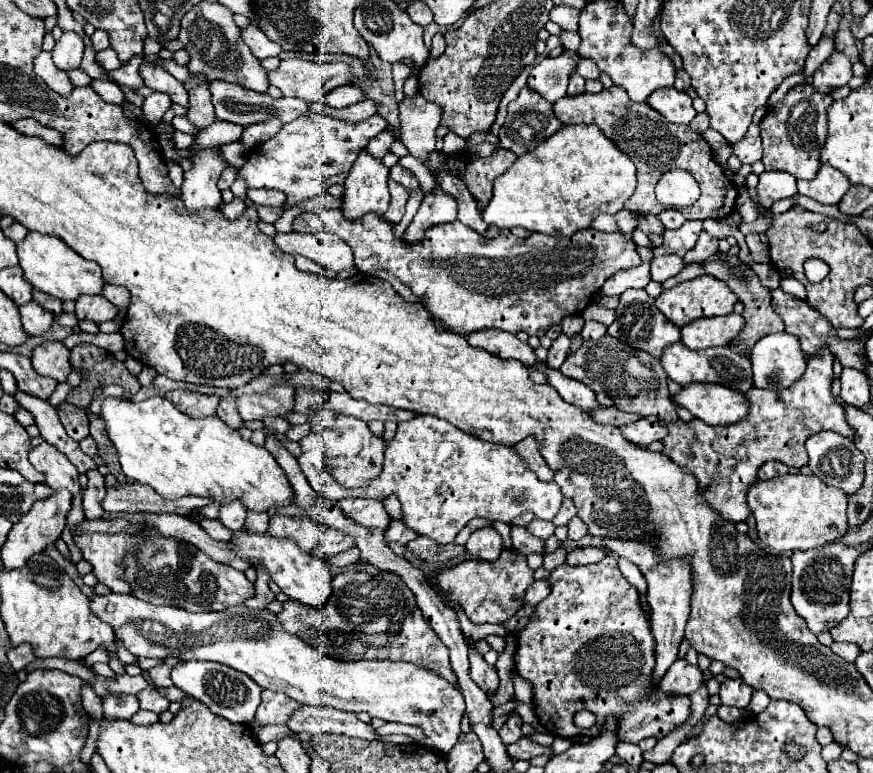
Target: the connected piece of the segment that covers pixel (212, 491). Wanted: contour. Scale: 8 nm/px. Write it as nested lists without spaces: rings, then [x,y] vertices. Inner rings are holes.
[[[108,396],[102,400],[100,416],[118,452],[122,472],[152,486],[166,500],[196,494],[226,504],[240,498],[248,510],[258,512],[288,506],[292,500],[292,486],[274,456],[244,440],[236,428],[218,420],[216,414],[206,418],[186,416],[164,396],[142,402]]]

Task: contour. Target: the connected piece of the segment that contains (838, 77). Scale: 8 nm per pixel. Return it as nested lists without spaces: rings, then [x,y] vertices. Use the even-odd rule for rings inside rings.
[[[834,50],[830,54],[830,58],[826,62],[822,62],[822,66],[814,72],[814,82],[812,86],[818,92],[828,94],[830,90],[848,84],[848,80],[852,78],[852,62],[848,60],[846,54]]]

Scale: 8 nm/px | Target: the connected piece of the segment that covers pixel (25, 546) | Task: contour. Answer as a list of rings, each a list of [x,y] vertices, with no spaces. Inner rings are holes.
[[[54,490],[48,498],[38,500],[30,512],[26,512],[22,516],[22,520],[18,524],[12,526],[12,530],[8,532],[8,540],[2,546],[2,564],[4,568],[22,568],[26,564],[26,560],[36,554],[42,552],[48,544],[52,544],[60,532],[66,526],[66,516],[72,510],[72,494],[66,490]]]

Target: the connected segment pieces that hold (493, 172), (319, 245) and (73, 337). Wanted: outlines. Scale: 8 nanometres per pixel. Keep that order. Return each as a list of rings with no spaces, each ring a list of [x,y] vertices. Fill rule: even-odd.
[[[500,148],[492,156],[478,158],[478,160],[468,164],[466,174],[464,174],[464,182],[466,182],[468,190],[472,192],[472,196],[476,198],[480,210],[484,210],[484,206],[492,198],[492,184],[494,184],[494,180],[500,174],[504,174],[516,162],[516,158],[518,156],[514,152]]]
[[[330,232],[276,234],[274,242],[284,252],[306,256],[306,258],[318,262],[320,266],[324,266],[326,270],[334,270],[336,274],[356,270],[350,246]]]
[[[78,332],[78,334],[70,334],[64,344],[68,348],[74,348],[76,344],[89,343],[99,348],[105,349],[111,354],[115,354],[121,350],[124,350],[125,340],[120,332],[115,333],[103,333],[89,334],[86,332]]]

